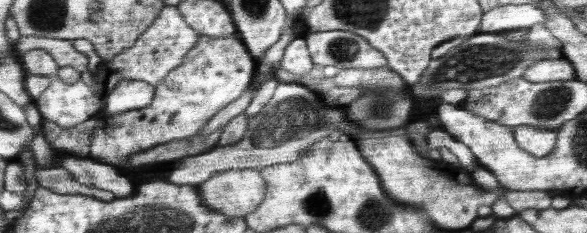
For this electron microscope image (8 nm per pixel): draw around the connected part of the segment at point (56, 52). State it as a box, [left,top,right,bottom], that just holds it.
[16,37,88,72]

